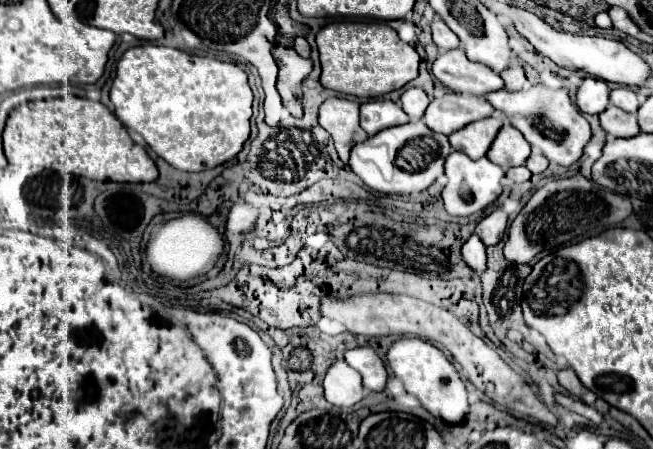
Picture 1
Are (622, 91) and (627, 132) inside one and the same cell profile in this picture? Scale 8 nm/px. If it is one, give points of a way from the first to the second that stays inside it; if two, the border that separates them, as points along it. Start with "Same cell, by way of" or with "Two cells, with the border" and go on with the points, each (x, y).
Two cells, with the border (610, 103), (613, 104), (613, 106), (616, 106), (617, 108), (624, 110), (625, 112), (636, 113)

